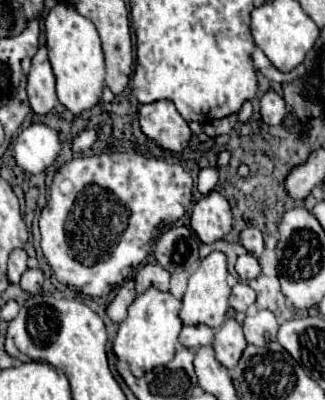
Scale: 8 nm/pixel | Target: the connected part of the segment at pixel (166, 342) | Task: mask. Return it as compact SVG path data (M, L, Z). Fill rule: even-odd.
M153 288L145 290L131 302L129 316L119 324L117 336L113 340L113 352L121 362L129 364L135 376L143 376L145 372L167 364L175 356L177 336L181 330L179 308L181 302L173 298L173 294L153 290Z

